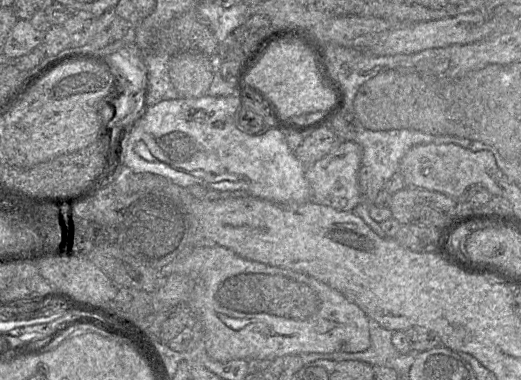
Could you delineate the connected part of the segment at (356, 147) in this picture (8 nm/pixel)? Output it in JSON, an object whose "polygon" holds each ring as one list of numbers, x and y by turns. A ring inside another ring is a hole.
{"polygon":[[353,140,341,142,329,154,313,163,311,166,305,166,305,177,311,187,311,200,314,203,326,205,339,211,352,211,355,206,363,202,359,183,358,172,361,165,362,150,359,144]]}

